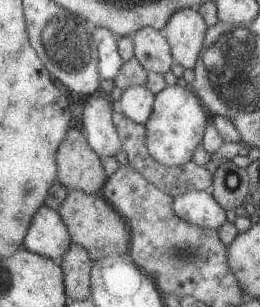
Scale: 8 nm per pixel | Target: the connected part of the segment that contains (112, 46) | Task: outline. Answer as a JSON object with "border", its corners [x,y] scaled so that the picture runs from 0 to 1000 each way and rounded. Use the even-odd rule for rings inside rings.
{"border":[[[373,88],[354,107],[377,153],[377,228],[396,261],[438,261],[481,205],[458,173],[454,124],[419,91]]]}

